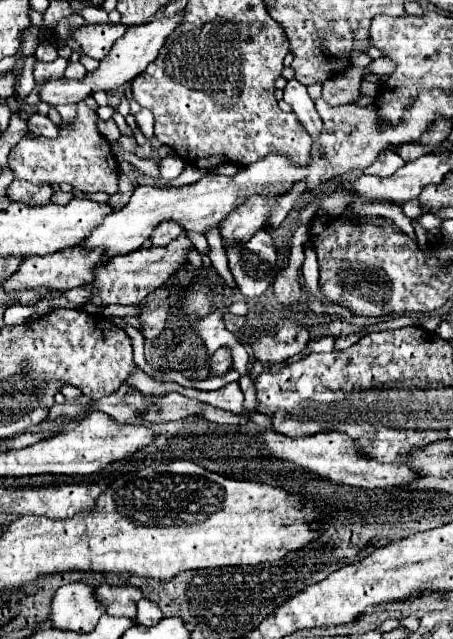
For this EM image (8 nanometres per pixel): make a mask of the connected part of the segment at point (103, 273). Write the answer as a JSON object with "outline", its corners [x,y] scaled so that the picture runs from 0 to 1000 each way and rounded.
{"outline":[[[400,363],[400,369],[382,379],[373,379],[369,385],[333,385],[333,388],[307,388],[289,397],[272,397],[272,401],[249,401],[241,410],[219,413],[214,419],[205,419],[205,438],[196,444],[188,444],[183,451],[192,451],[201,457],[196,473],[201,476],[223,476],[223,479],[241,479],[241,476],[307,476],[329,457],[347,454],[404,410],[413,401],[413,391],[426,382],[413,376],[408,363]]]}

